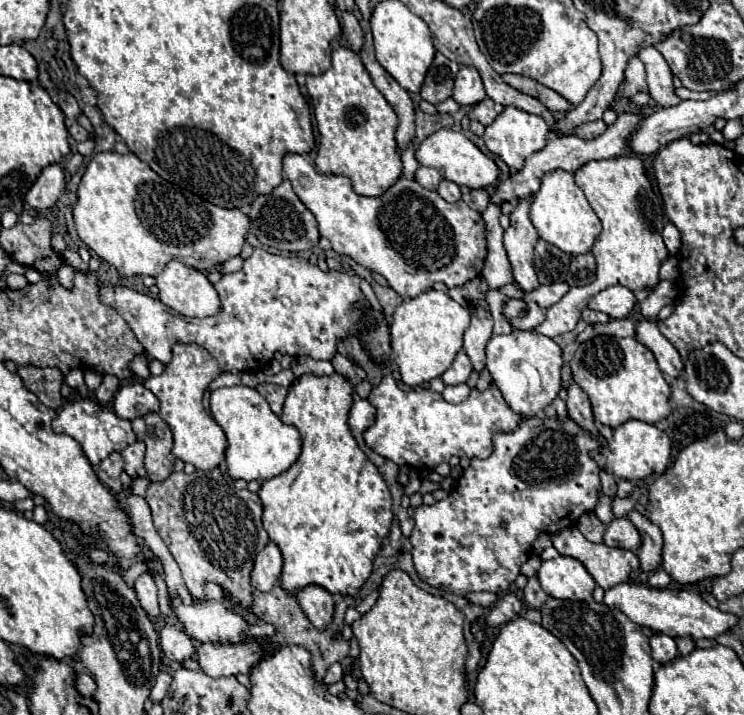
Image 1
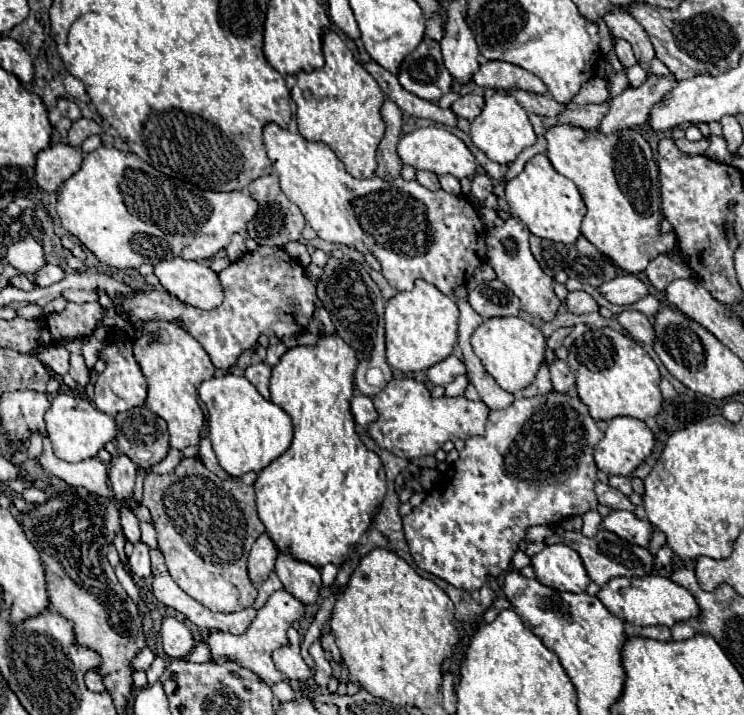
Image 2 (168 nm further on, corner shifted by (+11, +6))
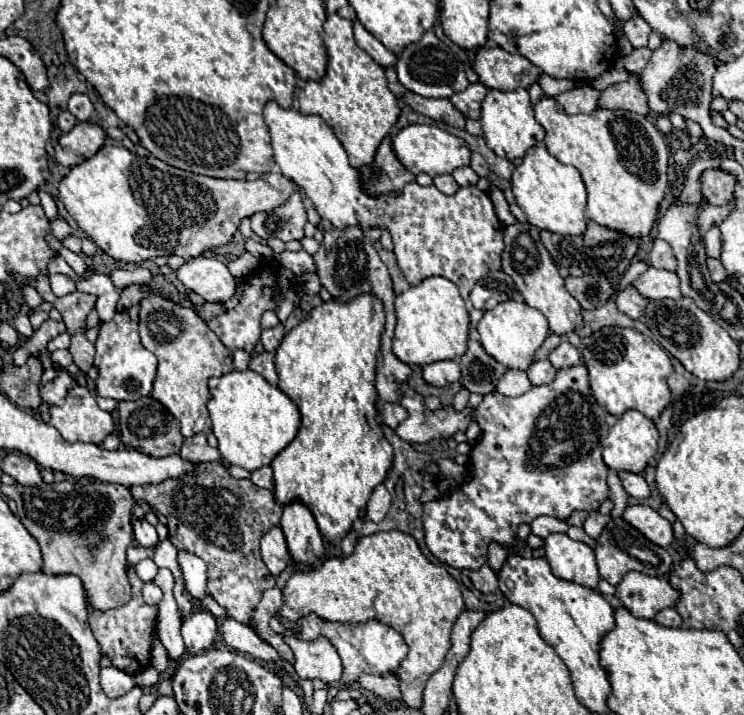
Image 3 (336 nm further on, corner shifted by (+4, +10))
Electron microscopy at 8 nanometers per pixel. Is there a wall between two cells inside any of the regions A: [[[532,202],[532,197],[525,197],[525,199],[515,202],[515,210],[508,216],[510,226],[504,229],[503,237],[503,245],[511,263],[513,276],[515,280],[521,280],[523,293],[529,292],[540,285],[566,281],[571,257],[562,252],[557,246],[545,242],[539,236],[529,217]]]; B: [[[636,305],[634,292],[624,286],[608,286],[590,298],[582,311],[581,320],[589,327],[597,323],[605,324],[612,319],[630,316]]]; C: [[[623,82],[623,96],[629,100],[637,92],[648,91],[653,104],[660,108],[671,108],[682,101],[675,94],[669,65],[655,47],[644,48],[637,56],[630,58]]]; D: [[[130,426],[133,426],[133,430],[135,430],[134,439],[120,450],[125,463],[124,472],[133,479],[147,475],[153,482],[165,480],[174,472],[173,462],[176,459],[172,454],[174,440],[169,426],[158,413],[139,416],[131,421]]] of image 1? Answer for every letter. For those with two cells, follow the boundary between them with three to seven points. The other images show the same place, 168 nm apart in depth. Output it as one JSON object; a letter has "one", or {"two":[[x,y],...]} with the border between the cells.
{"A":{"two":[[540,237],[533,249],[533,269],[539,285]]},"B":{"two":[[586,309],[603,311],[612,318]]},"C":{"two":[[638,56],[644,67],[645,83],[648,90]]},"D":{"two":[[133,439],[144,443],[143,467],[146,474]]}}

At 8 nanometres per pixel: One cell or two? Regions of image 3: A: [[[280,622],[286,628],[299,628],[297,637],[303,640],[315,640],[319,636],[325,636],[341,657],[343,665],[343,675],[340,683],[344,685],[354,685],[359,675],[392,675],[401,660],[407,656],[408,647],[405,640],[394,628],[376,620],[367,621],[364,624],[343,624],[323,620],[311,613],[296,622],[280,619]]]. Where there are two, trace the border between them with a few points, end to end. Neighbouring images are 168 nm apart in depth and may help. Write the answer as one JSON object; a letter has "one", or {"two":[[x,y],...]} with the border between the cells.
{"A":"one"}

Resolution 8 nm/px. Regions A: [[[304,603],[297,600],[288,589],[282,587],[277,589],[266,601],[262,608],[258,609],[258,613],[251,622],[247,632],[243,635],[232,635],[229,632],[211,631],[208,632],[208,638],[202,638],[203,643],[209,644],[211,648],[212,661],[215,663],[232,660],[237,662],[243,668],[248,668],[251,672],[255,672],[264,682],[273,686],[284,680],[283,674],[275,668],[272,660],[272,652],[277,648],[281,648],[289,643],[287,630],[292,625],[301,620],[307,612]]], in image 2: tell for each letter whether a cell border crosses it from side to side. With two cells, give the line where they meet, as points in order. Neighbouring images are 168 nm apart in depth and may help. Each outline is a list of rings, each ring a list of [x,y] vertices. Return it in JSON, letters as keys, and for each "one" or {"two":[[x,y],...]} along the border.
{"A":"one"}

